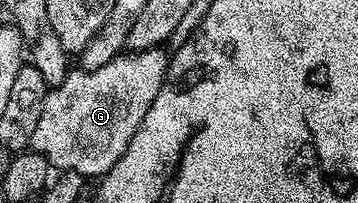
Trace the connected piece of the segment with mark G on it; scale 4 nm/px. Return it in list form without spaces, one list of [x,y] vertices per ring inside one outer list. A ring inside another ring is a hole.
[[[163,48],[144,50],[131,58],[115,57],[103,68],[87,71],[82,68],[68,69],[65,80],[57,87],[48,89],[45,96],[45,108],[41,112],[41,121],[33,132],[30,149],[34,153],[45,156],[49,164],[59,172],[76,170],[87,180],[98,179],[107,174],[117,160],[129,148],[129,140],[137,136],[141,128],[141,120],[145,120],[145,112],[149,112],[149,104],[157,100],[157,92],[161,92],[163,82],[167,78],[169,65],[168,51]]]

